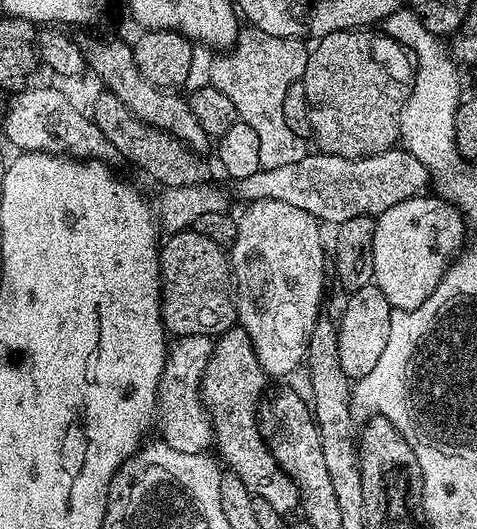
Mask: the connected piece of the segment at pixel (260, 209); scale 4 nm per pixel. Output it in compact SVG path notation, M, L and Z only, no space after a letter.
M254 201L245 206L244 212L239 212L236 224L236 239L230 248L230 275L234 280L234 302L236 304L236 318L239 326L250 333L250 341L254 345L254 353L258 353L258 361L262 365L265 375L288 375L296 366L303 364L308 357L308 346L310 345L310 333L314 333L314 325L322 317L320 311L320 298L324 295L324 255L326 259L326 245L320 240L321 224L313 215L306 213L306 209L297 209L287 201Z

